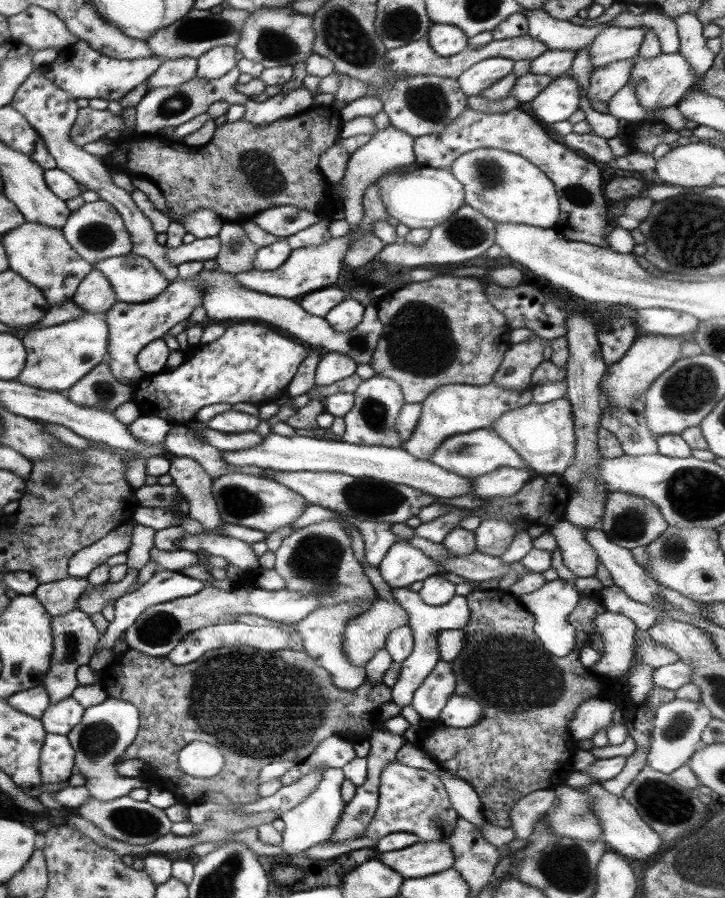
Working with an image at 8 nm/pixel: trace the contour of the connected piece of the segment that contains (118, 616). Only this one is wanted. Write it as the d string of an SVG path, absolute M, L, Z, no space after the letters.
M166 569L156 570L152 575L152 578L142 584L138 590L130 592L130 594L124 594L114 602L114 619L109 622L109 625L104 633L100 637L100 640L96 646L96 652L102 649L113 649L114 645L122 638L123 632L130 628L136 619L150 606L154 604L168 603L170 600L176 600L178 598L183 599L186 596L192 596L196 592L200 592L206 584L202 580L196 580L195 578L190 578L189 576L184 576L180 572L174 572Z

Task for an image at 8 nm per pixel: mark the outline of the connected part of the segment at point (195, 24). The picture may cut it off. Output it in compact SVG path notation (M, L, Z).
M192 8L192 11L182 19L160 29L154 35L149 36L146 41L156 57L165 60L184 57L197 59L214 46L228 45L236 48L238 41L240 41L240 31L242 31L244 21L248 16L249 13L244 10L231 9L229 11L224 9L221 14L212 14L208 10Z

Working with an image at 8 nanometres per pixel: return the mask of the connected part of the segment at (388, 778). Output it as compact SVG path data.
M400 758L387 764L380 774L379 805L374 819L361 838L379 840L396 832L415 835L421 842L442 841L449 843L458 821L458 813L452 807L446 787L438 775L426 770L409 768L402 764Z

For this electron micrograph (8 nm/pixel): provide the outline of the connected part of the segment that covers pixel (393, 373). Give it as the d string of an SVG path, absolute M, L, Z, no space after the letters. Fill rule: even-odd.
M438 276L386 292L377 304L377 315L383 324L383 331L369 363L375 375L397 382L405 402L414 404L423 403L429 393L445 384L480 386L493 382L494 374L513 344L510 342L511 328L506 324L504 313L490 303L484 290L484 284L476 278Z

